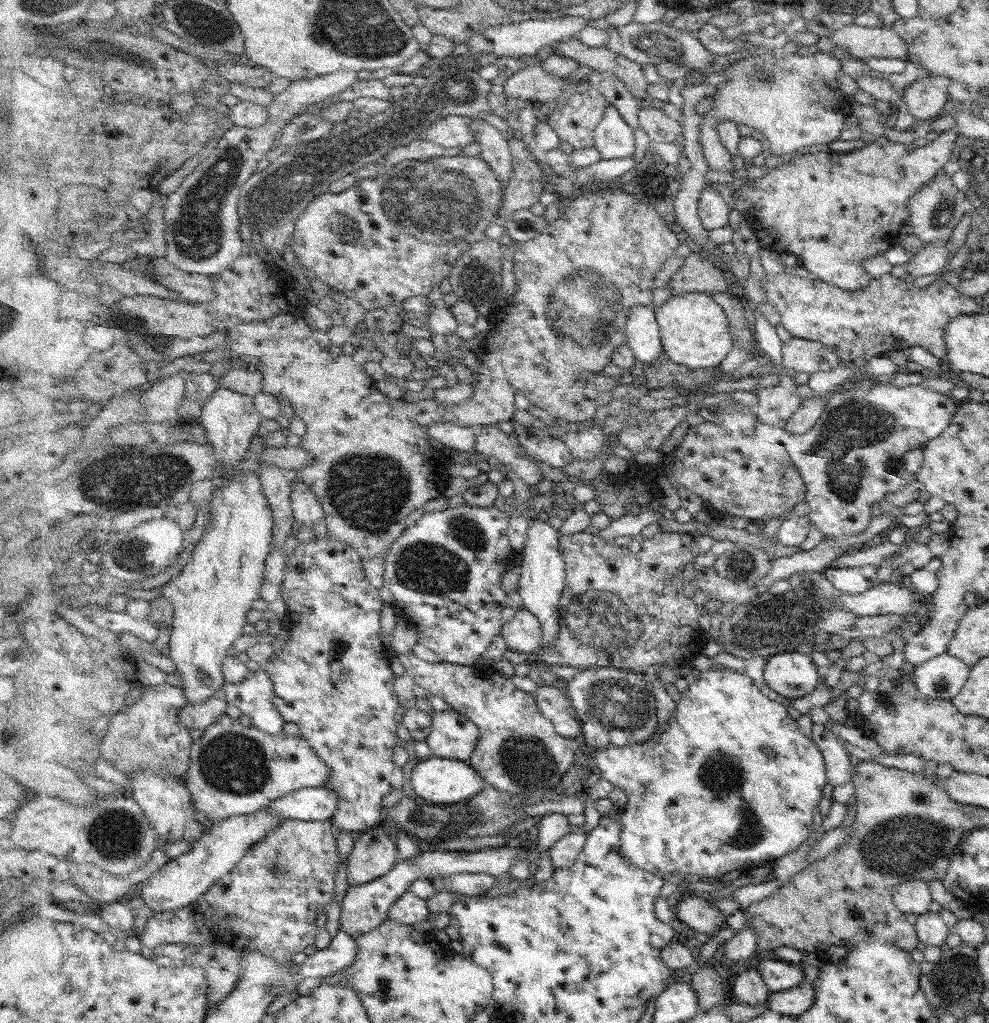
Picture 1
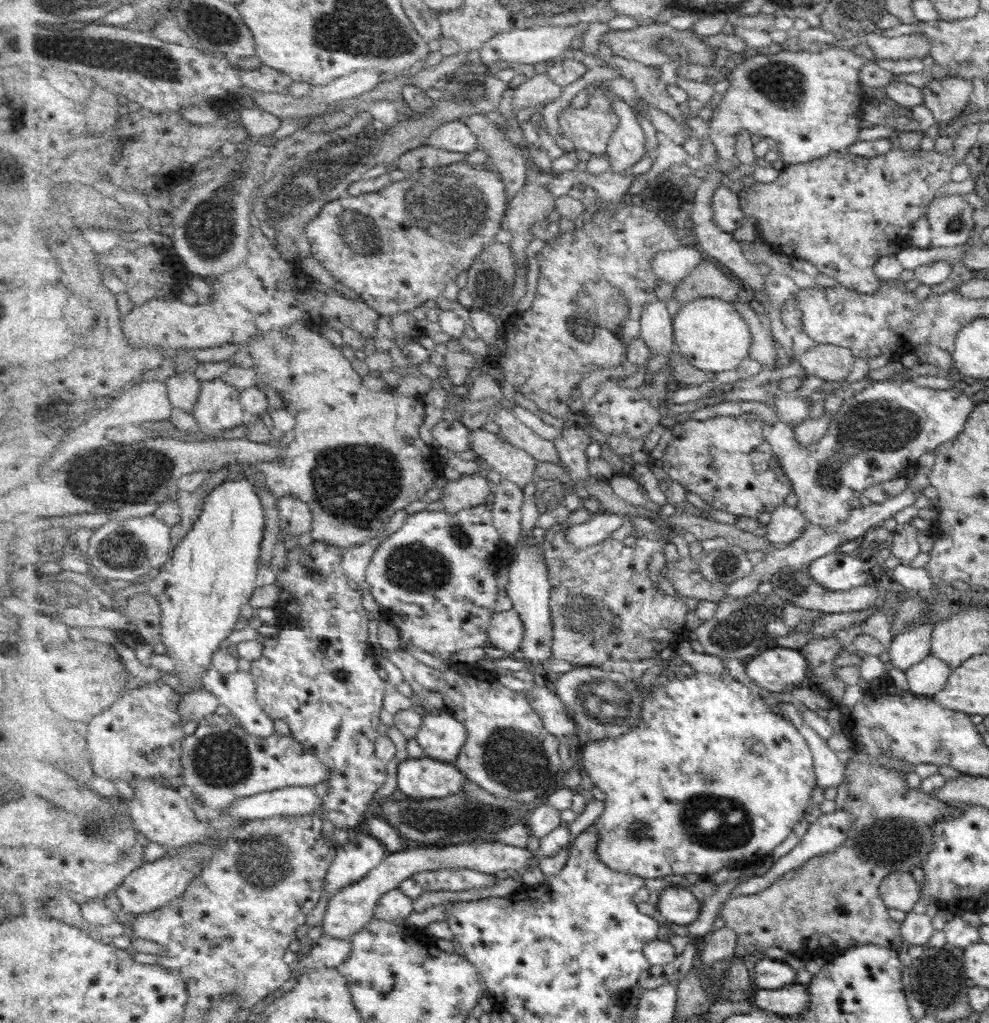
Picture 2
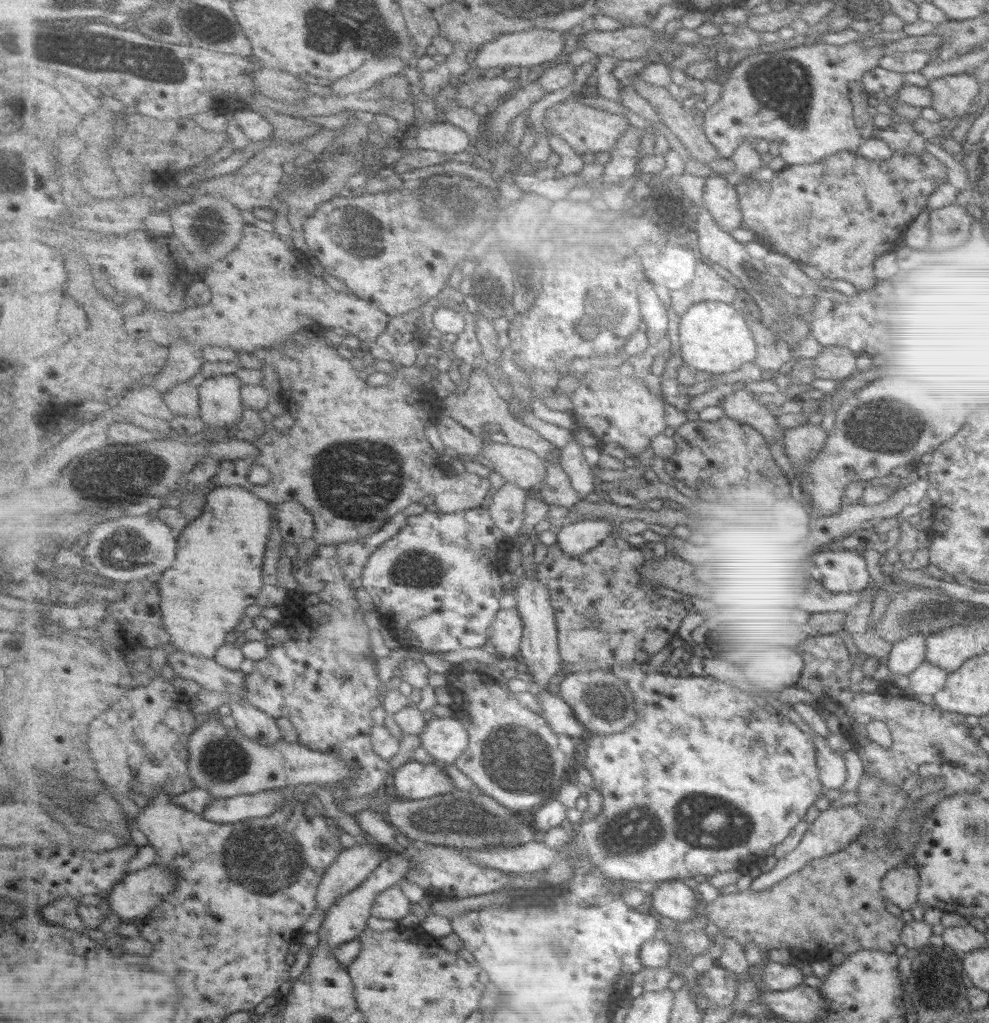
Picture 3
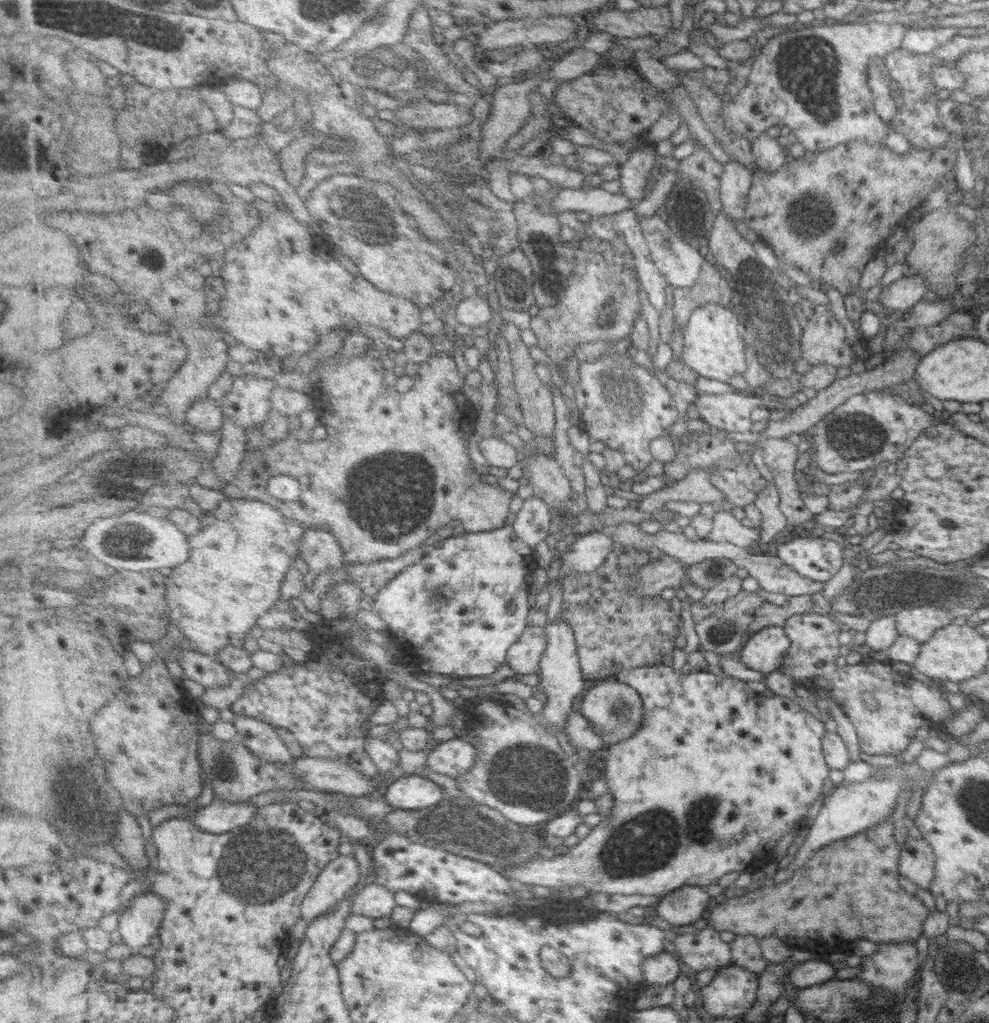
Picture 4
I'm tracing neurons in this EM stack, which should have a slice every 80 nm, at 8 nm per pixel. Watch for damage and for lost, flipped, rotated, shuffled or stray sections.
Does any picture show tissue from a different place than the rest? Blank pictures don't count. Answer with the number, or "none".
none

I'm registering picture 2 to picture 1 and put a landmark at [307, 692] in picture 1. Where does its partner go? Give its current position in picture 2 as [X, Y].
[293, 689]

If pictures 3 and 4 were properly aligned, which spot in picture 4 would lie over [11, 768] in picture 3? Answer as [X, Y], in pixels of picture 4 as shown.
[14, 770]

